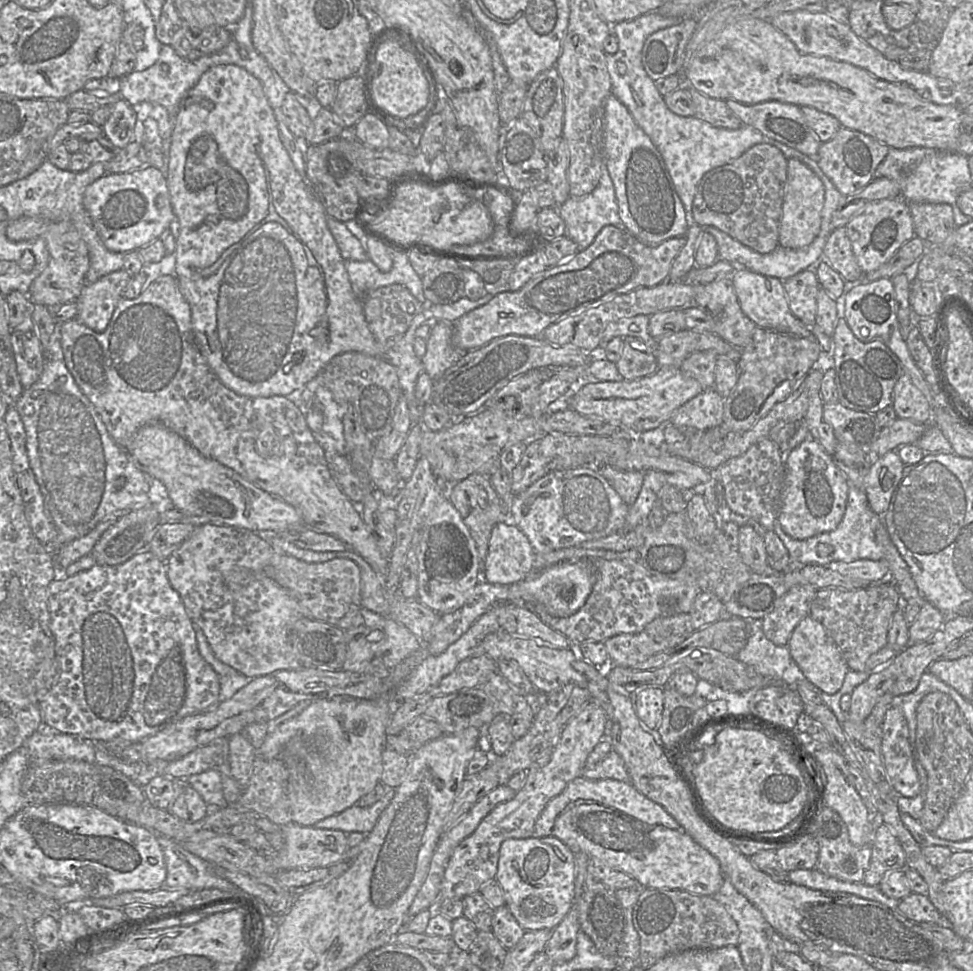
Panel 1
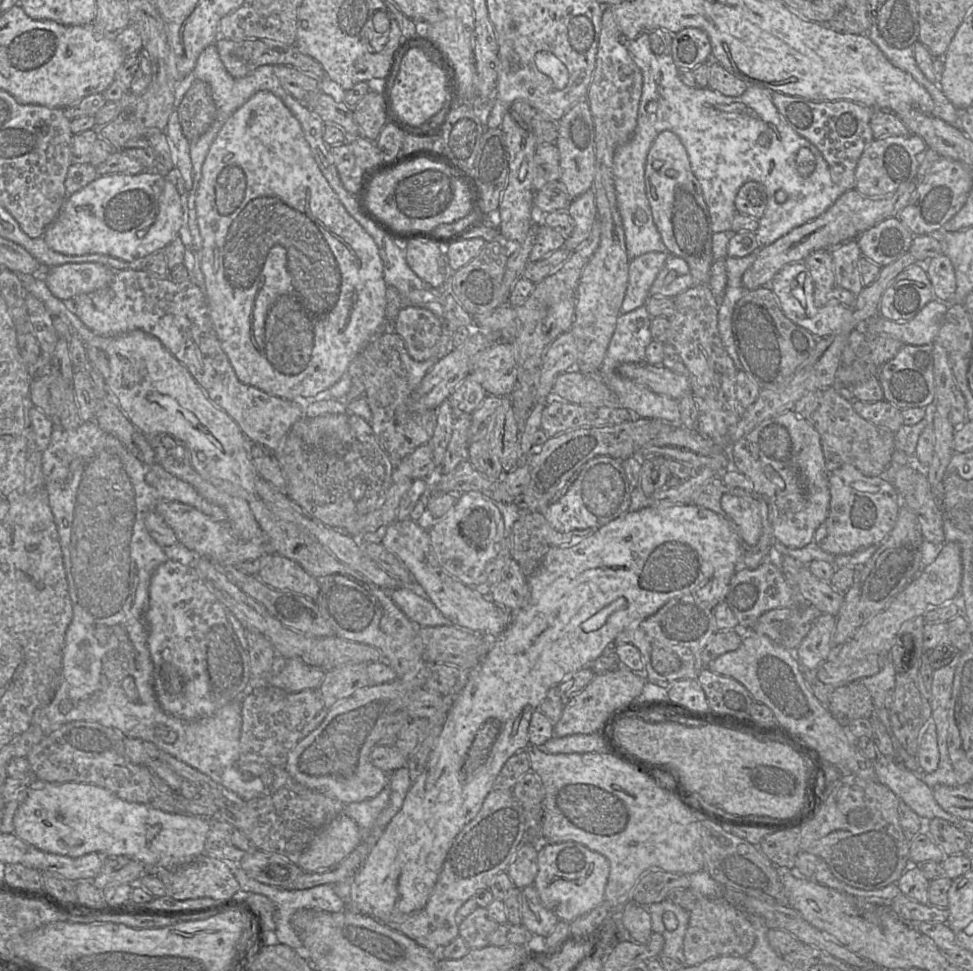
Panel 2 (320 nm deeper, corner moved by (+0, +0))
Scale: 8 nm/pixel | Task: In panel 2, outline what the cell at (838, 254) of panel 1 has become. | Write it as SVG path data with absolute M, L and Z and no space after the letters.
M891 217L866 230L855 240L863 257L885 267L909 252L914 237L897 217Z

